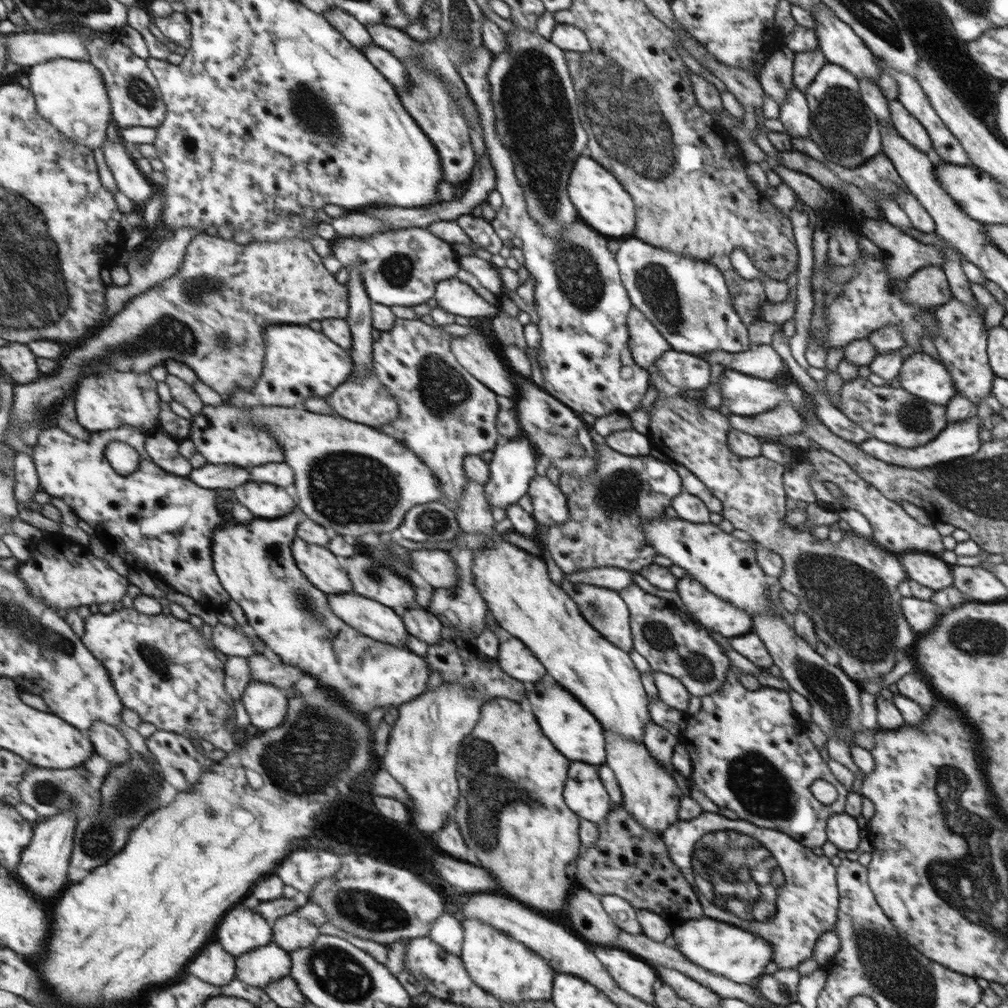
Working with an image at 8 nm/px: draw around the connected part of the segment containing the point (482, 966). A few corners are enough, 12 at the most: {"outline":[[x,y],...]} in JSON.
{"outline":[[462,919],[473,981],[509,1004],[546,1000],[552,965],[502,929]]}

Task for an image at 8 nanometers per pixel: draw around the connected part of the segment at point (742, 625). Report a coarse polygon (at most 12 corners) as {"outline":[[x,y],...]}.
{"outline":[[690,574],[676,591],[703,627],[729,639],[753,631],[749,613]]}

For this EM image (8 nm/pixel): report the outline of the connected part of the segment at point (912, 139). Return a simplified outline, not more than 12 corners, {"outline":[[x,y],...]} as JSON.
{"outline":[[897,99],[889,101],[892,124],[926,154],[933,141],[924,125]]}

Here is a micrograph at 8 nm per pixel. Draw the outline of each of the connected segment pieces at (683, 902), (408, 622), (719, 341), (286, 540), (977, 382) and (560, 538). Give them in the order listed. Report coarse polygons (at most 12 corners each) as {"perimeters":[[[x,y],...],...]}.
{"perimeters":[[[622,804],[575,879],[674,928],[704,917],[661,833]],[[416,606],[401,612],[408,634],[441,642],[442,624]],[[638,238],[616,259],[672,350],[752,347],[712,263]],[[298,512],[224,516],[214,565],[268,650],[360,714],[427,690],[418,653],[338,618]],[[938,305],[934,344],[957,392],[993,394],[981,305]],[[598,444],[596,471],[562,473],[568,523],[548,530],[565,574],[640,572],[643,528],[680,473]]]}

